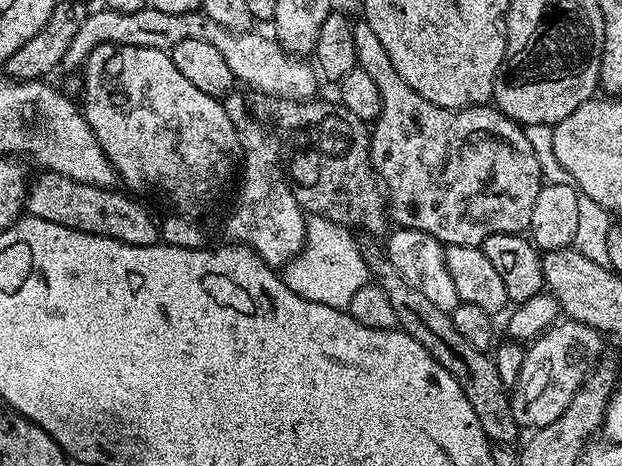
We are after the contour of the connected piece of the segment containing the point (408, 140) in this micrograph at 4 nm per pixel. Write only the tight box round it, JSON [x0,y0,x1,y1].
[352,18,544,248]

